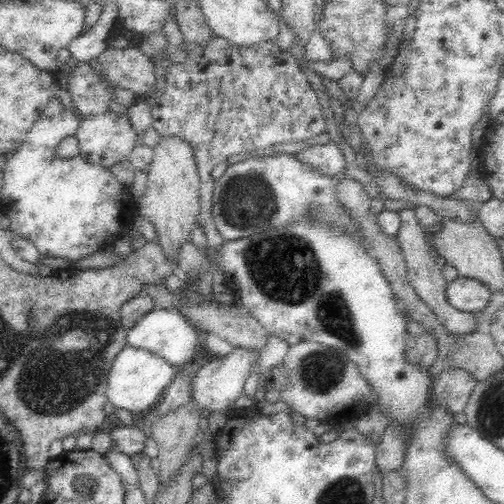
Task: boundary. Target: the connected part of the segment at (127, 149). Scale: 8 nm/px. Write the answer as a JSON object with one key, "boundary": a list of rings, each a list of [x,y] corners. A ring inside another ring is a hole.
{"boundary":[[[111,111],[80,118],[75,137],[79,142],[79,155],[88,164],[100,164],[105,168],[128,159],[128,154],[132,152],[138,138],[128,117]]]}

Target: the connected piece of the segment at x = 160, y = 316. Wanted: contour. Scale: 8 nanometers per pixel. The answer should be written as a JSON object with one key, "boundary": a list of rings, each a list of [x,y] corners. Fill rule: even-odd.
{"boundary":[[[155,308],[142,316],[134,328],[126,332],[126,341],[128,345],[134,348],[142,348],[156,356],[165,358],[170,364],[178,368],[188,363],[201,340],[196,334],[198,329],[189,324],[184,316],[179,316],[173,308],[161,309]]]}

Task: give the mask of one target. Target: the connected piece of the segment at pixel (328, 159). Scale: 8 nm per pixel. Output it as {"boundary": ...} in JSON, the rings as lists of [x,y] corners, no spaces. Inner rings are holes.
{"boundary":[[[331,140],[327,144],[316,144],[292,155],[322,175],[340,177],[345,172],[344,154]]]}

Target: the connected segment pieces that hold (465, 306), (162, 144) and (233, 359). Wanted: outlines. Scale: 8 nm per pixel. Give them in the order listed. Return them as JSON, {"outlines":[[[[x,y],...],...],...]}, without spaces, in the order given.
{"outlines":[[[[458,277],[448,283],[446,299],[448,303],[458,311],[466,313],[478,313],[490,302],[492,291],[484,287],[480,280]]],[[[162,136],[160,142],[152,149],[152,160],[147,170],[146,190],[138,202],[138,214],[152,222],[156,237],[154,240],[160,245],[162,252],[170,261],[178,261],[178,248],[185,244],[191,231],[197,226],[196,218],[200,213],[201,180],[197,171],[196,159],[193,157],[193,148],[177,136]]],[[[233,348],[231,353],[224,357],[213,356],[202,368],[199,368],[191,378],[192,399],[196,401],[196,408],[204,413],[220,411],[229,414],[233,410],[235,401],[243,393],[244,381],[250,376],[259,358],[258,351],[244,348]]]]}

